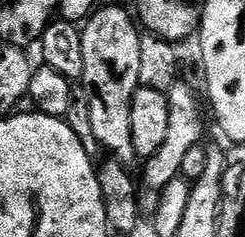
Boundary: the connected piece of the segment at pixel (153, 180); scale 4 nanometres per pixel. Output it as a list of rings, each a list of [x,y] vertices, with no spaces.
[[[178,79],[174,87],[167,91],[170,103],[170,124],[166,140],[158,151],[154,151],[152,157],[143,162],[144,170],[138,173],[138,192],[140,194],[140,211],[144,215],[155,215],[158,211],[158,203],[162,199],[162,191],[166,191],[170,179],[180,176],[180,168],[184,156],[190,152],[190,147],[201,144],[204,137],[204,117],[200,114],[200,105],[196,102],[196,93],[184,82]]]

